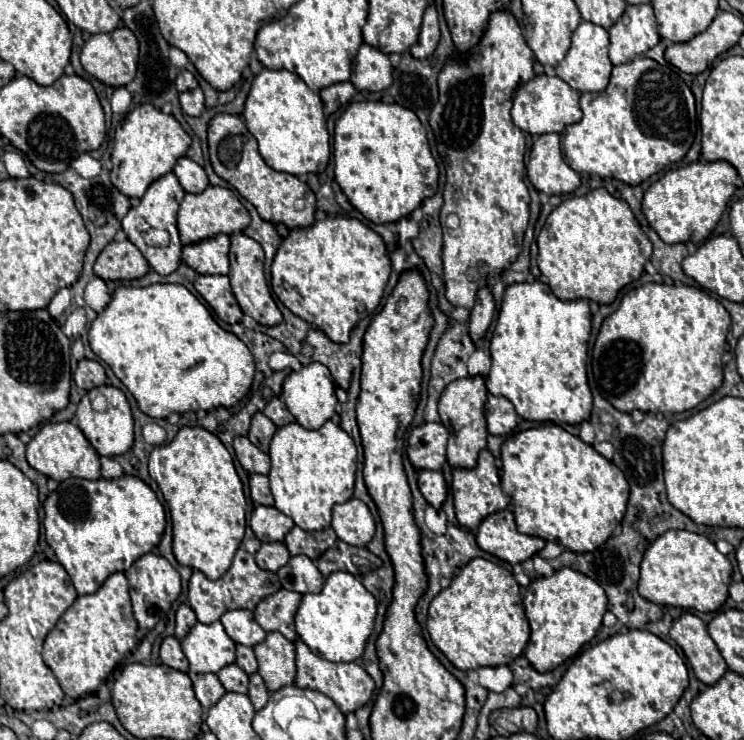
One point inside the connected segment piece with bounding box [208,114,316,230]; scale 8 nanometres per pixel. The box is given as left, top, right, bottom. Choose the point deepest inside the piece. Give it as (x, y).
(279, 197)

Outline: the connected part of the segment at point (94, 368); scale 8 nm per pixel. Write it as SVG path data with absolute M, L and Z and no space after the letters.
M80 360L78 362L78 368L74 372L74 382L78 388L84 388L84 390L92 390L96 386L102 386L106 382L106 374L104 374L104 368L100 362L96 360Z

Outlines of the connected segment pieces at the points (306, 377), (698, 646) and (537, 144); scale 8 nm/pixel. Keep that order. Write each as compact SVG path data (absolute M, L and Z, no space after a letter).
M320 362L302 366L302 370L298 370L298 372L290 372L282 384L280 398L286 402L290 414L296 418L296 422L308 430L318 430L326 420L330 420L332 414L336 412L336 404L338 404L332 376L330 376L328 368Z
M682 612L682 616L672 624L670 636L686 654L696 678L704 684L716 684L728 670L718 646L706 630L706 624L696 614Z
M550 132L534 138L528 160L528 180L538 192L548 196L572 194L580 186L580 174L564 162L558 134Z

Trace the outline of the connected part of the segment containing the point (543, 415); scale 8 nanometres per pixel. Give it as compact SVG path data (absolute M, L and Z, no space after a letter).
M538 280L508 286L502 298L496 330L490 340L492 366L486 378L488 392L494 396L506 396L514 404L516 412L532 422L580 424L588 420L592 410L592 394L586 380L590 320L590 306L584 298L564 302L552 294L548 284Z

